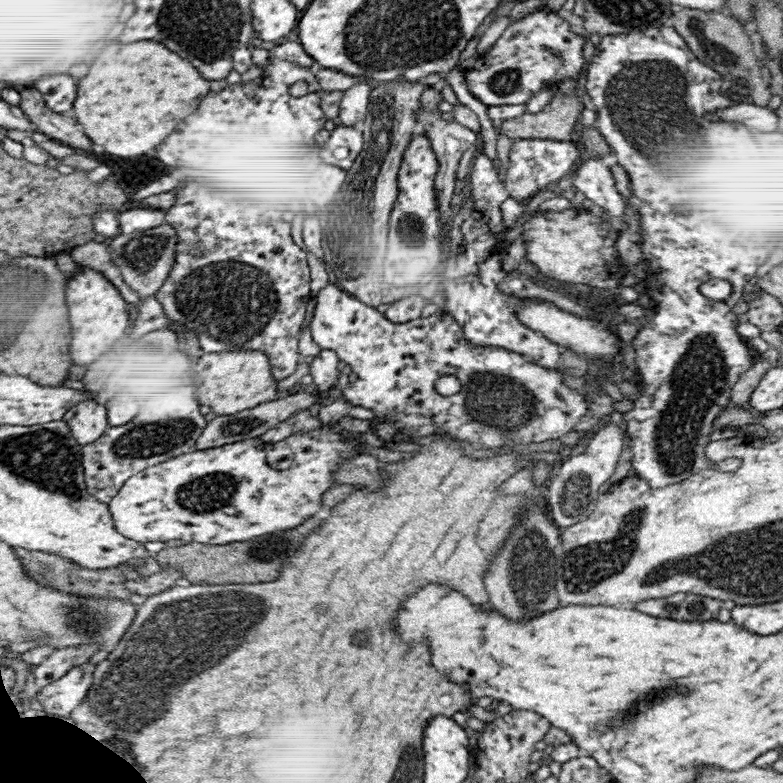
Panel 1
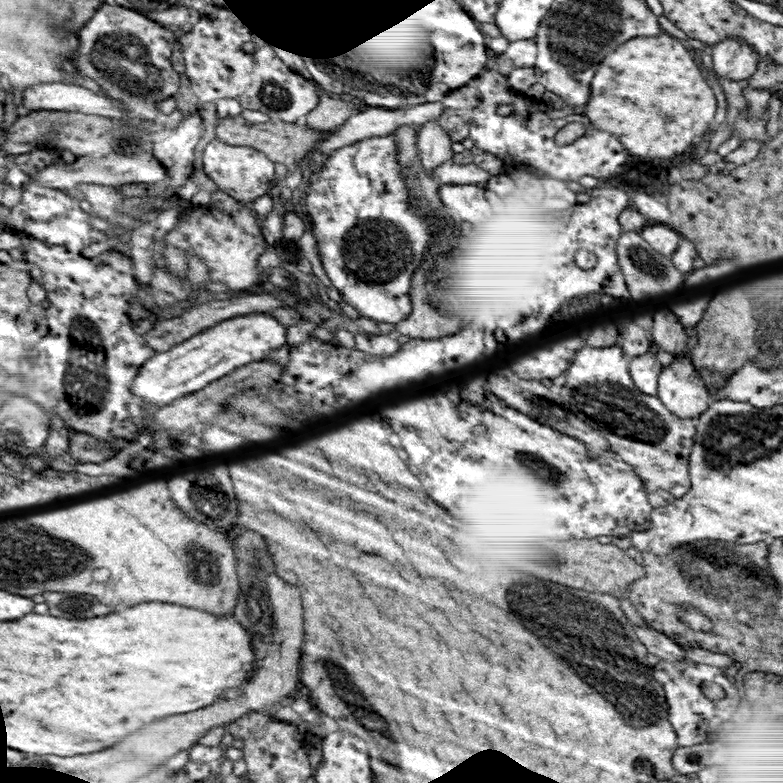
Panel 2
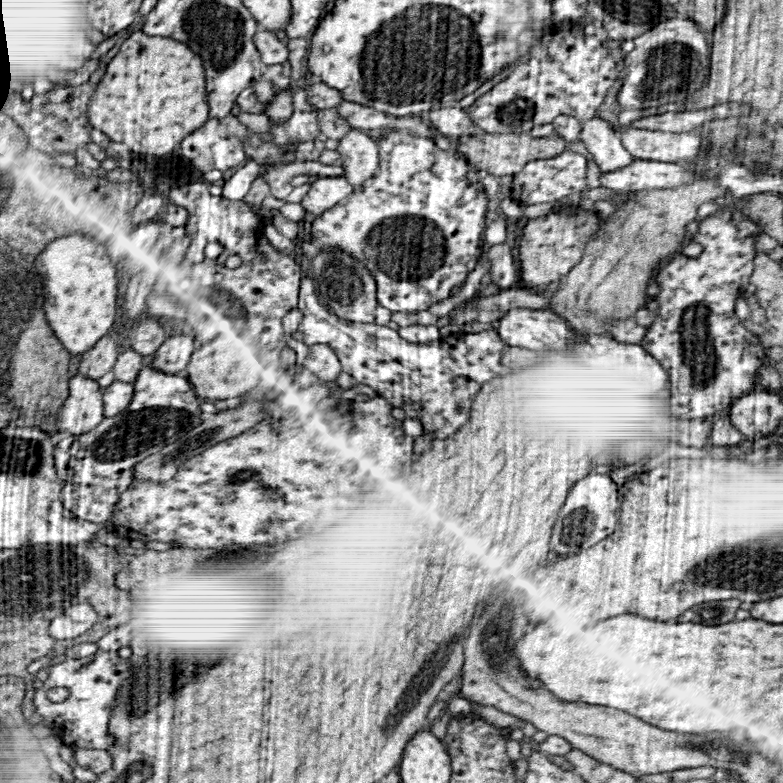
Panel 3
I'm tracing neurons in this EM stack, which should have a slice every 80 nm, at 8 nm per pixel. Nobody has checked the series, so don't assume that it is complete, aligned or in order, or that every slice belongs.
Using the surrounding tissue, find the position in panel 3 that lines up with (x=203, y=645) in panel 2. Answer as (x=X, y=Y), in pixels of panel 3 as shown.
(x=558, y=640)

